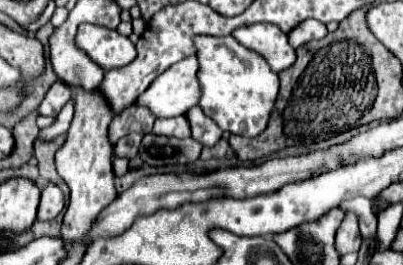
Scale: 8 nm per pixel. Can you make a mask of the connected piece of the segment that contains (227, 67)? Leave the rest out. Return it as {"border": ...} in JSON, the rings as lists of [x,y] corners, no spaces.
{"border":[[[194,35],[194,47],[198,57],[198,83],[202,87],[202,95],[198,105],[202,111],[218,123],[220,129],[256,137],[264,131],[270,109],[278,95],[278,75],[270,71],[264,57],[242,47],[234,37],[210,37],[210,35]]]}

